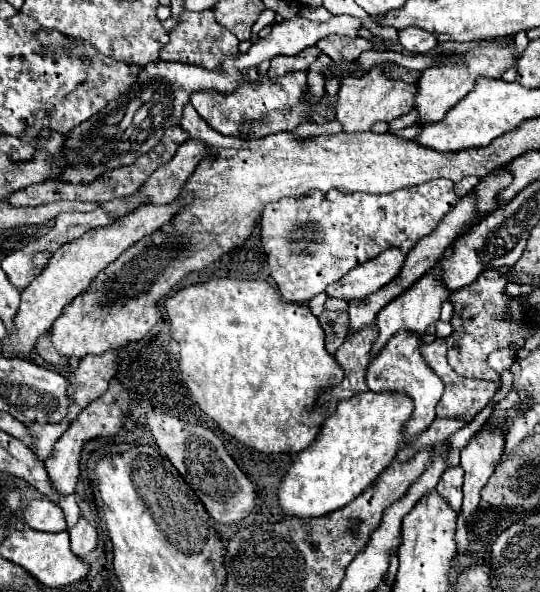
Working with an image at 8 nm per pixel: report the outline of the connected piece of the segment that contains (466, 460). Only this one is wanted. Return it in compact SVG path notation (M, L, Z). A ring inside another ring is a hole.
M481 429L469 443L467 447L461 451L461 467L465 471L465 481L463 481L463 509L457 517L457 531L455 531L455 541L457 541L457 551L459 553L467 553L467 547L469 547L469 531L467 531L467 519L469 515L475 513L479 501L481 501L481 489L483 485L487 483L487 479L493 475L495 471L495 463L499 461L499 455L501 455L501 449L503 449L503 437L499 431L485 431Z

